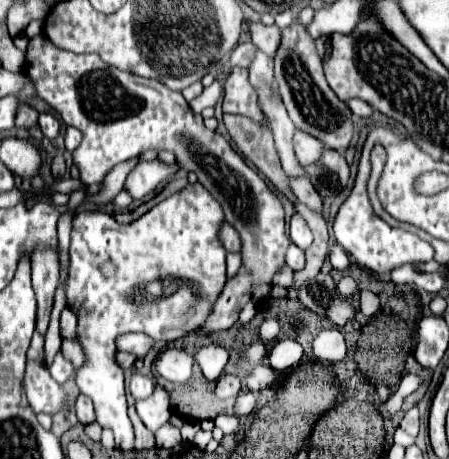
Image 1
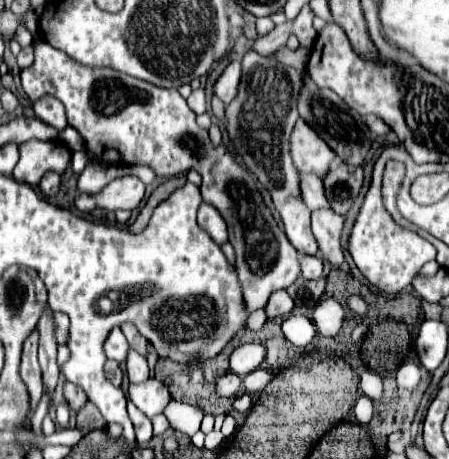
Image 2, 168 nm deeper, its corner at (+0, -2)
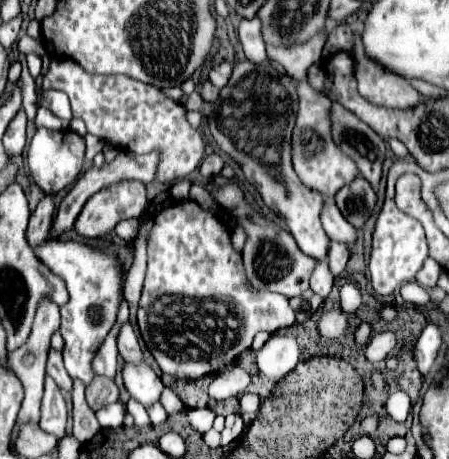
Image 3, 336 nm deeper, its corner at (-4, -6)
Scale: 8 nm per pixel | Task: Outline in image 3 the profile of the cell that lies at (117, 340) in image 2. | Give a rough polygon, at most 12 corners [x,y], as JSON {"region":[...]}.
{"region":[[117,320],[101,344],[93,370],[109,378],[117,372]]}

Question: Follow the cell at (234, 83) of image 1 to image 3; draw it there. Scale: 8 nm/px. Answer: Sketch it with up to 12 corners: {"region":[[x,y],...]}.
{"region":[[217,64],[209,72],[209,80],[219,90],[229,82],[233,64]]}

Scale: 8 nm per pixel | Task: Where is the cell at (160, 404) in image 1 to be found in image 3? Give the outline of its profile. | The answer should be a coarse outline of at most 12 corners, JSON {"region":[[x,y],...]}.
{"region":[[125,364],[123,380],[131,398],[145,408],[165,388],[147,364]]}

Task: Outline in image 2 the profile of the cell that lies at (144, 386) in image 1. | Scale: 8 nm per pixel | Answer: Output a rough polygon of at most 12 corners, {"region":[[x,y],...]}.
{"region":[[129,348],[127,376],[129,382],[149,378],[145,356]]}

